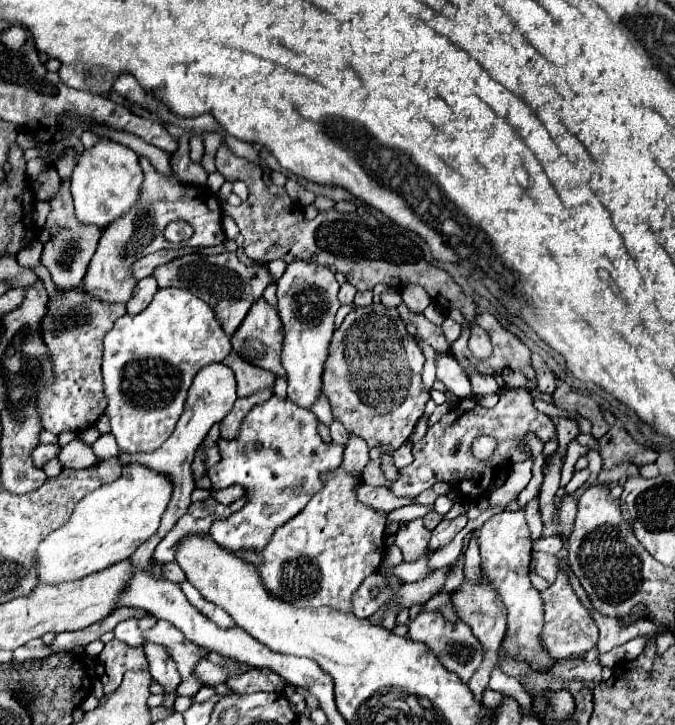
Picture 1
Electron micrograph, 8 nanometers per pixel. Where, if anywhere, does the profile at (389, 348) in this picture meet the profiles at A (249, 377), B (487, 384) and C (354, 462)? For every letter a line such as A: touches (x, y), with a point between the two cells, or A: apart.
A: apart
B: apart
C: touches (361, 438)

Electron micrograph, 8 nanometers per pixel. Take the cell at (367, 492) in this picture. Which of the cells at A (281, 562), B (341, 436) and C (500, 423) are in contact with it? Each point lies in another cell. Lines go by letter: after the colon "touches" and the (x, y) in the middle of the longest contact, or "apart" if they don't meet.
A: touches (366, 504)
B: apart
C: touches (397, 495)

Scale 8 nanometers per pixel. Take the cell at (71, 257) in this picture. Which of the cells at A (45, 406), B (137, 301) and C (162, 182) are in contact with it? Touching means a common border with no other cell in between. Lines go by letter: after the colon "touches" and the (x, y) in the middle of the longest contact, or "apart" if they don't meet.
A: touches (68, 290)
B: apart
C: touches (90, 260)

